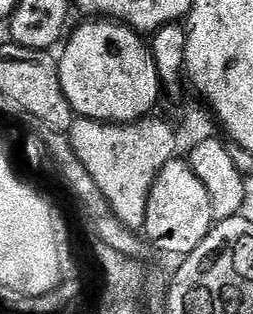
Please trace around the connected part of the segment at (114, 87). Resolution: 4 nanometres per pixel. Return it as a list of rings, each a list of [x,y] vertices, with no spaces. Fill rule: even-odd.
[[[90,19],[87,22],[74,33],[72,31],[69,34],[71,37],[67,38],[65,42],[67,45],[58,57],[61,86],[65,95],[68,96],[70,106],[73,107],[77,116],[110,124],[130,124],[133,121],[147,118],[157,103],[162,88],[145,40],[121,22],[109,19]]]

